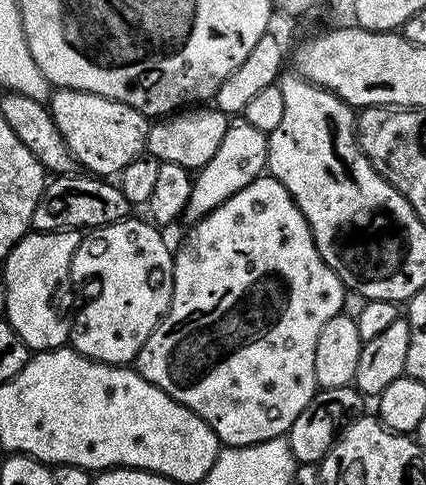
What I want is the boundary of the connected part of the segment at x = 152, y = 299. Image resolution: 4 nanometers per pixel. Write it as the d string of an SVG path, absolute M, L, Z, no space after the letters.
M129 216L123 218L121 222L114 224L106 224L105 226L95 227L81 237L78 248L72 257L71 277L76 278L97 278L100 281L100 291L81 308L70 322L70 346L71 349L77 350L82 356L93 358L96 362L104 362L107 366L123 366L125 364L135 363L138 352L142 348L142 344L146 344L146 340L150 336L150 332L154 332L154 328L164 319L165 312L168 311L168 305L172 299L172 285L174 284L174 276L172 275L172 260L174 257L173 247L168 247L168 242L159 234L160 231L151 221L143 222L140 218Z

